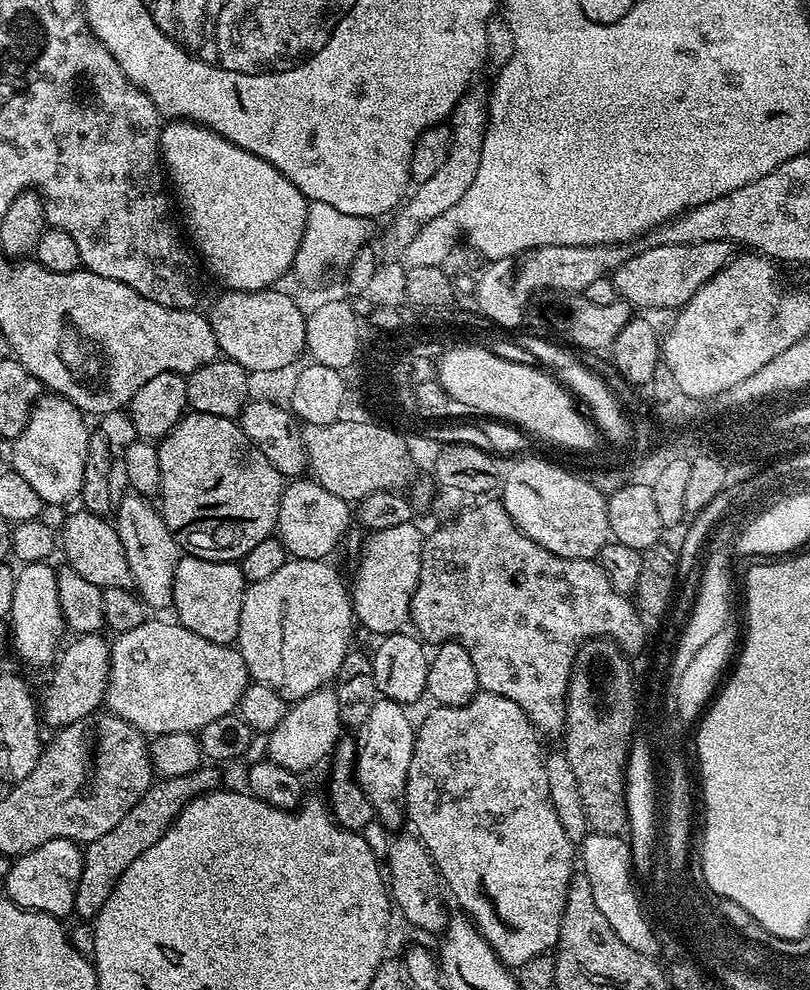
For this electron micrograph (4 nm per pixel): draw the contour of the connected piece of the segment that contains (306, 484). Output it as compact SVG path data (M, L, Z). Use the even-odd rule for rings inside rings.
M293 479L285 485L280 499L278 538L293 559L327 559L350 524L350 508L349 501L330 494L315 479Z

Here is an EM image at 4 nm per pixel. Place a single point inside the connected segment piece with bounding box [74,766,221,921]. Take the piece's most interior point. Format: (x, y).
(105, 860)

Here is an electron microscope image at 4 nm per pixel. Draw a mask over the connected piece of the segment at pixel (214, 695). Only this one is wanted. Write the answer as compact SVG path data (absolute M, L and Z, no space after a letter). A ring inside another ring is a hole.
M149 618L142 626L134 626L134 630L119 633L110 644L112 662L104 704L112 715L130 722L130 726L148 738L175 732L199 733L208 723L214 722L214 718L233 715L250 683L246 662L235 647L210 642L186 630L178 622L171 623Z

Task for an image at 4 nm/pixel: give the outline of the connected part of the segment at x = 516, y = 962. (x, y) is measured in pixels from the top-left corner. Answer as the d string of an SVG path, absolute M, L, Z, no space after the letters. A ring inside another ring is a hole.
M486 691L477 692L475 698L470 702L466 702L462 706L446 706L445 708L436 706L433 707L433 712L425 718L424 721L419 721L416 728L416 741L414 742L414 754L410 758L410 770L408 771L408 777L406 778L406 786L404 787L404 815L407 823L412 823L411 831L414 833L420 843L429 854L436 871L439 872L439 879L443 881L448 888L452 891L454 899L460 903L459 911L467 916L467 919L471 920L476 925L476 929L486 938L486 942L494 950L494 954L498 954L498 958L502 963L507 964L509 968L513 970L521 969L524 964L530 962L534 958L543 957L545 954L551 953L553 949L560 943L560 927L562 926L562 914L564 913L564 907L566 906L566 894L568 893L568 887L572 881L574 875L574 869L572 869L572 856L574 860L574 843L567 837L565 830L562 828L561 823L558 820L558 816L555 813L554 802L550 798L550 785L547 782L546 766L544 765L545 749L540 749L541 737L538 735L536 728L530 722L530 718L522 710L522 706L518 706L518 702L510 702L510 698L502 698L502 694L490 694Z

